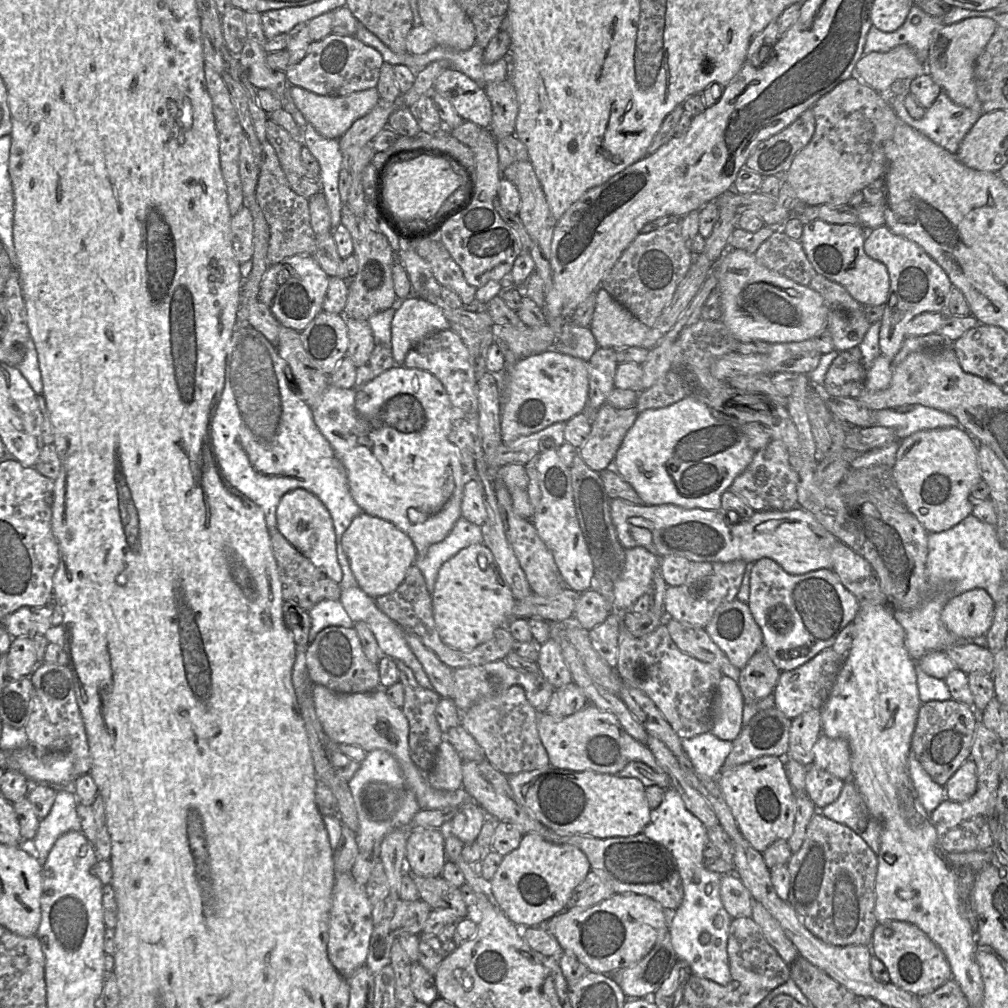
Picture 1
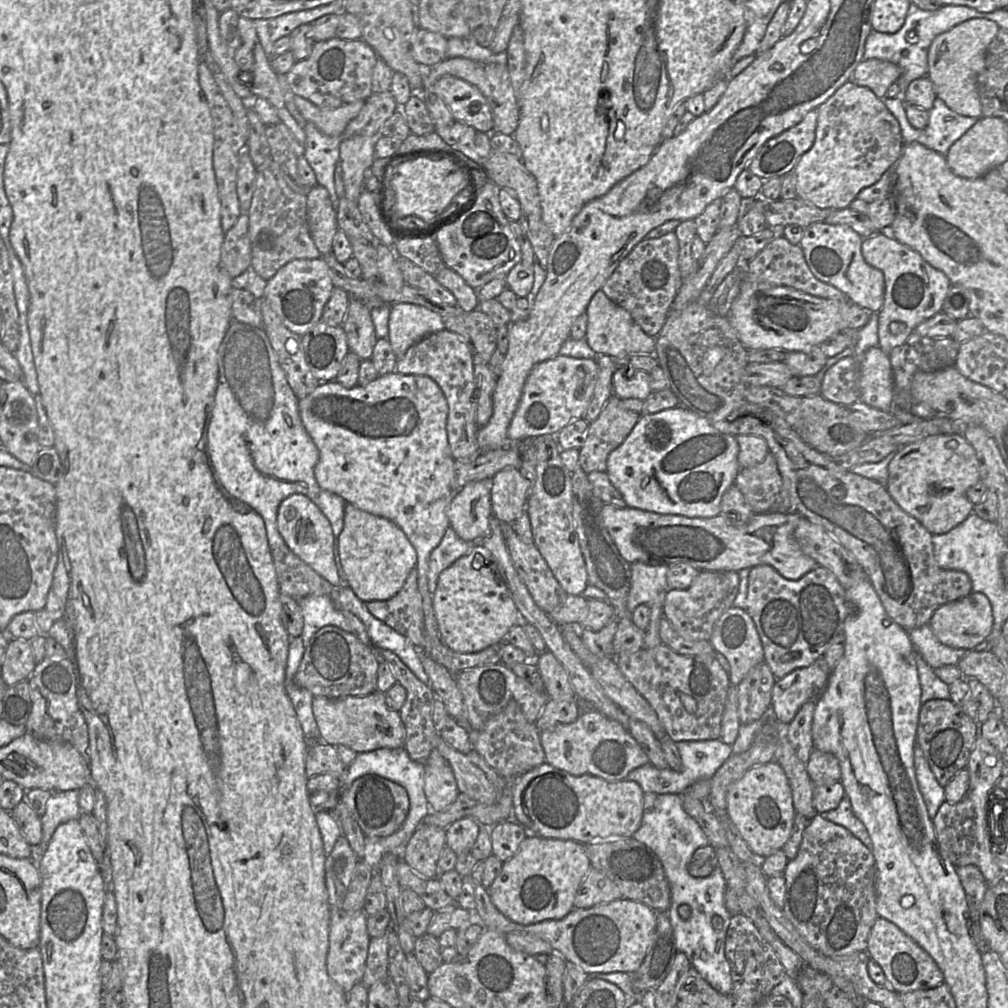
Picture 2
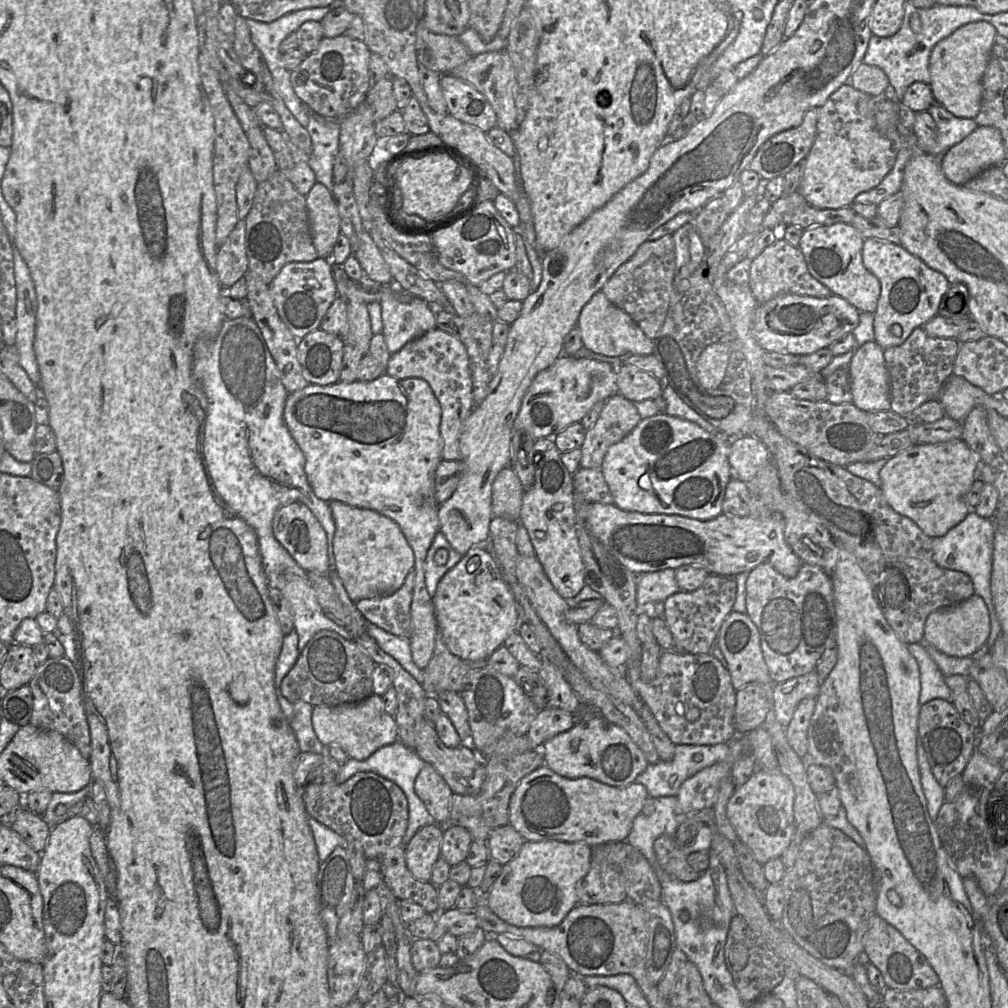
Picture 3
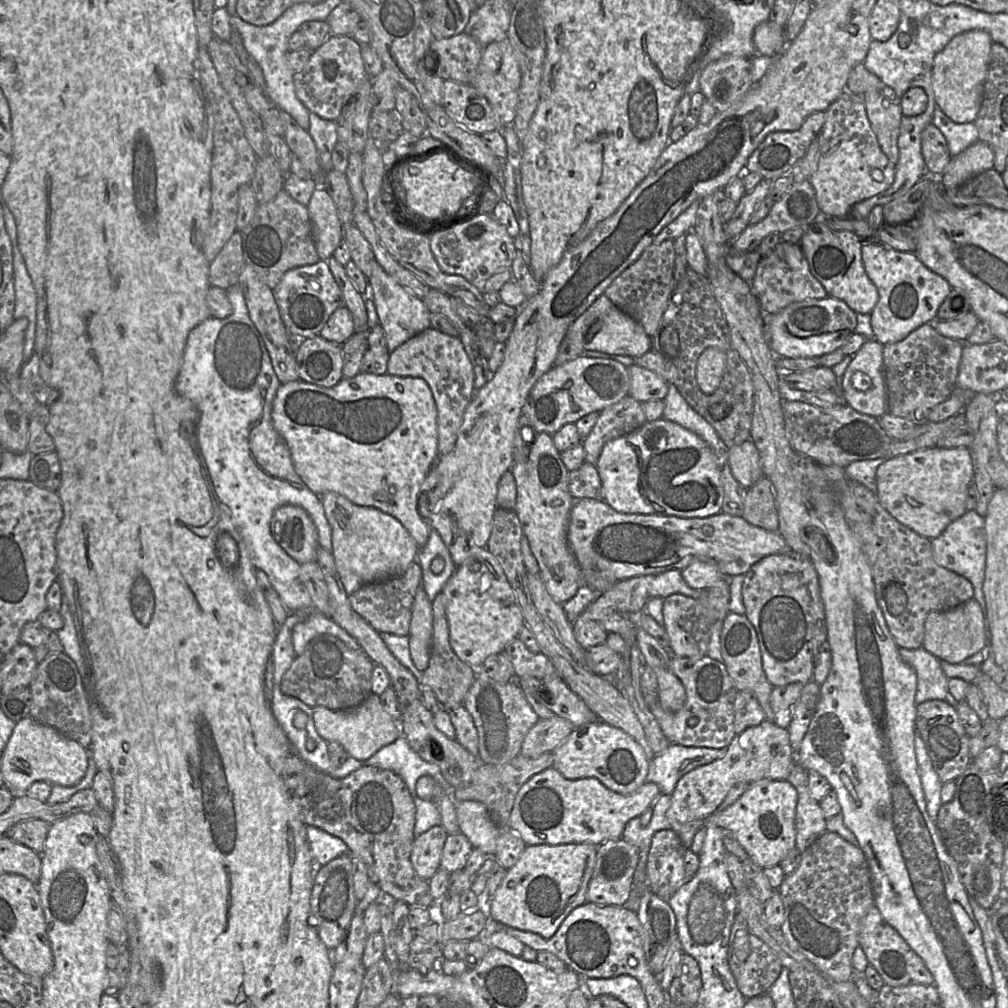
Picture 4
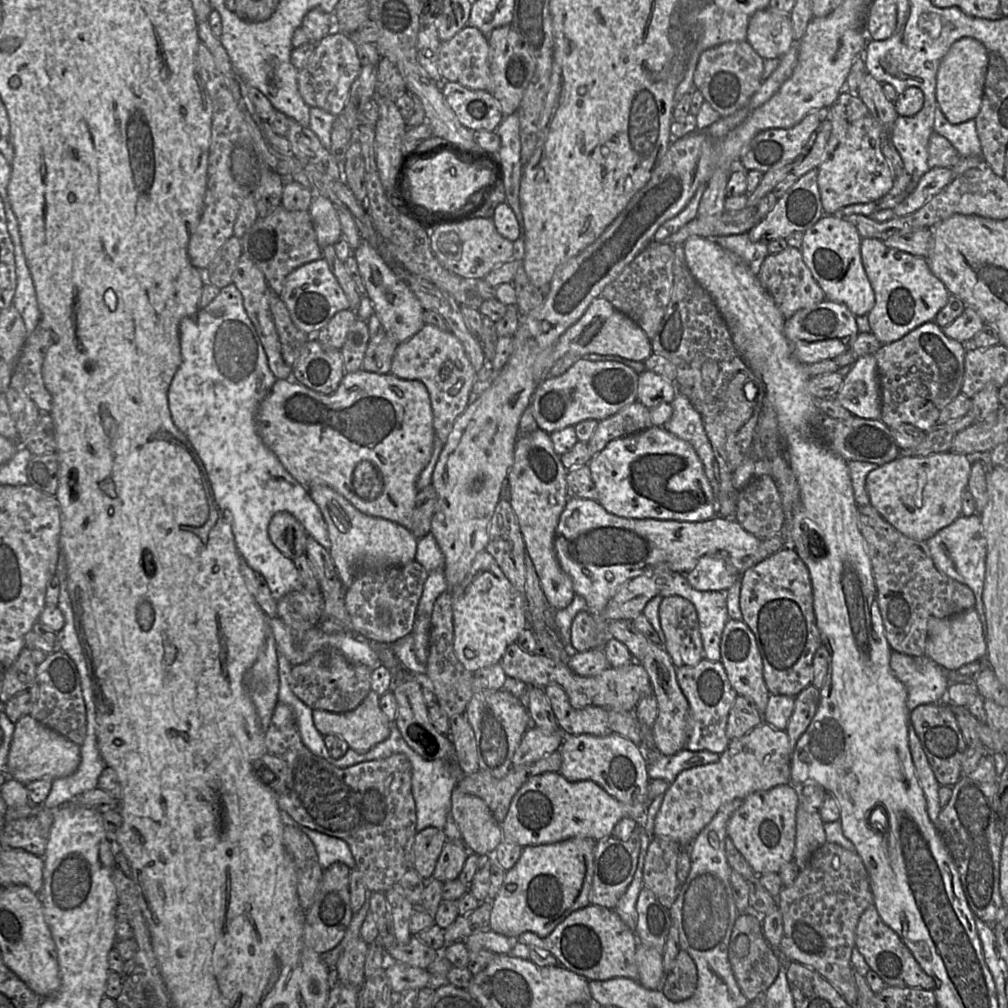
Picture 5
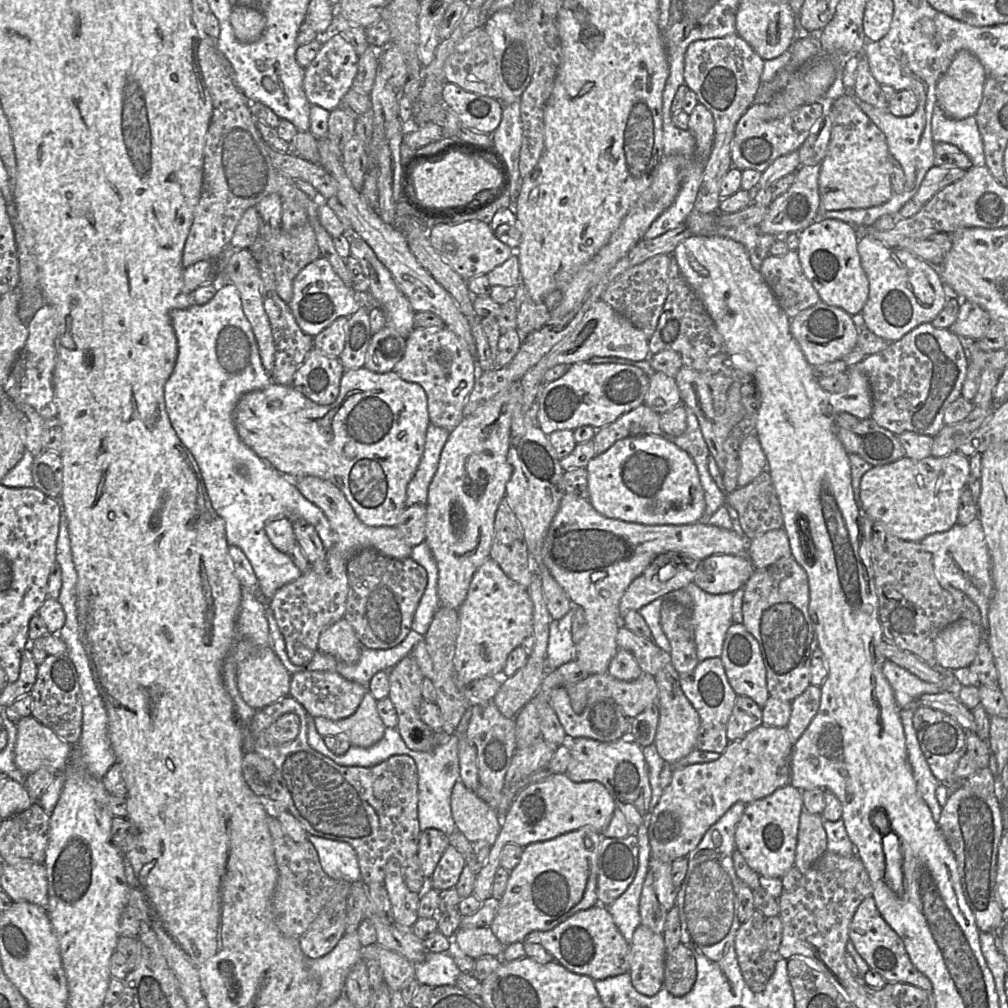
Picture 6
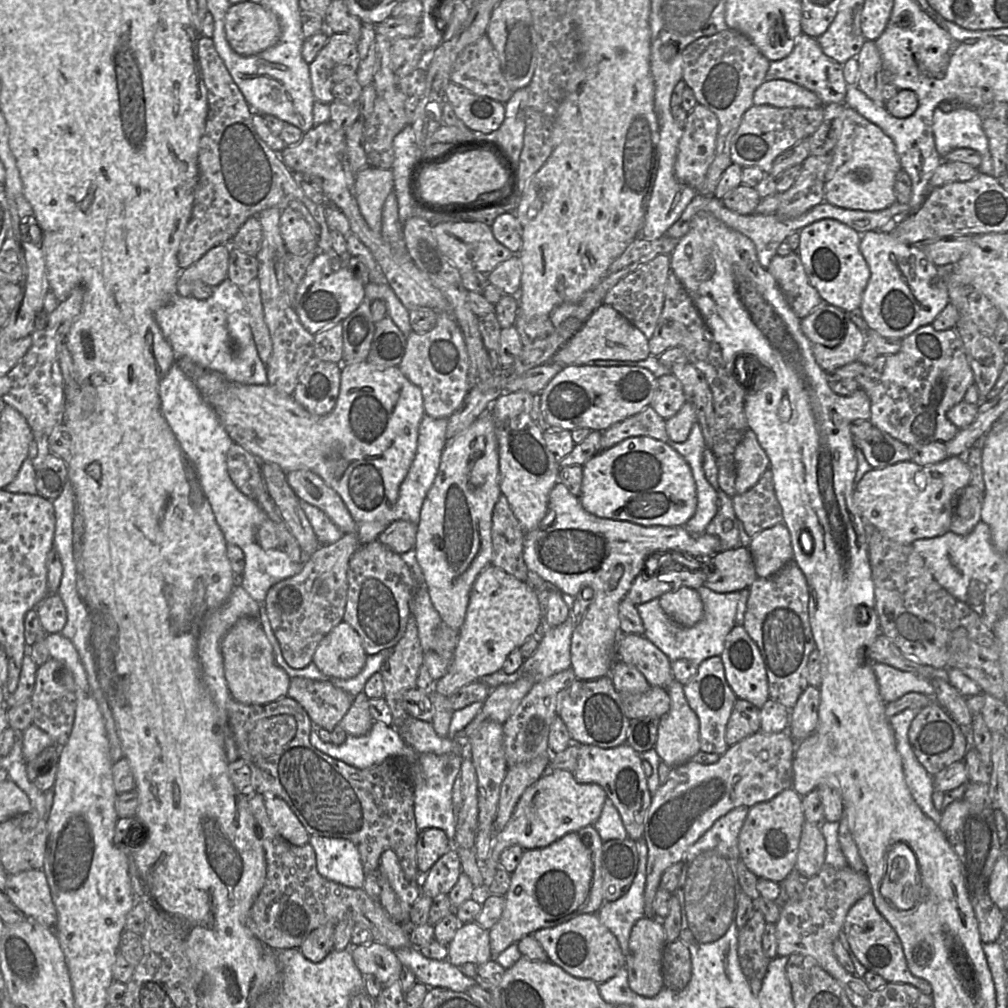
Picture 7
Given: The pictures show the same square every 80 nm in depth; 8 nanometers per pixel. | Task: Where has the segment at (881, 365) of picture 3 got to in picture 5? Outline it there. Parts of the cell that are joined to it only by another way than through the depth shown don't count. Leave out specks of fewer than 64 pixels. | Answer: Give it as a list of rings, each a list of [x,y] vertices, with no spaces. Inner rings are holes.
[[[874,354],[858,356],[835,399],[855,416],[880,419],[881,397]]]

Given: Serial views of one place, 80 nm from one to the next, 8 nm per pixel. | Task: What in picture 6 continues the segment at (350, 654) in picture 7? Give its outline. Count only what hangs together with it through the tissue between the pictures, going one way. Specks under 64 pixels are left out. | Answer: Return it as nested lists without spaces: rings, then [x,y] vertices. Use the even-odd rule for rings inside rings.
[[[342,618],[321,633],[317,651],[332,655],[344,664],[353,665],[360,657],[361,647],[353,628]]]

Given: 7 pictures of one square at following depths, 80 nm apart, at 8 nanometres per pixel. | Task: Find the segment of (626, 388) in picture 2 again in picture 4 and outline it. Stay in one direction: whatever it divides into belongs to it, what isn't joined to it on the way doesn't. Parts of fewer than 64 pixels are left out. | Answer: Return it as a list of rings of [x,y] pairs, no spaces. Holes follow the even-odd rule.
[[[633,364],[627,367],[630,376],[629,396],[638,402],[663,400],[668,393],[668,383],[654,372]]]

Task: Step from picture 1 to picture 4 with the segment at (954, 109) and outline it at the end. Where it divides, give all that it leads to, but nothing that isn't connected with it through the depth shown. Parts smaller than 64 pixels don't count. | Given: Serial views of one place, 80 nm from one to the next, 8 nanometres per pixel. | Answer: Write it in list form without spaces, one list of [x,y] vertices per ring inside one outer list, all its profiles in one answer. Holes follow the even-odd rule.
[[[937,104],[934,109],[932,123],[945,136],[952,156],[959,154],[971,144],[979,141],[979,134],[974,121],[956,123]]]

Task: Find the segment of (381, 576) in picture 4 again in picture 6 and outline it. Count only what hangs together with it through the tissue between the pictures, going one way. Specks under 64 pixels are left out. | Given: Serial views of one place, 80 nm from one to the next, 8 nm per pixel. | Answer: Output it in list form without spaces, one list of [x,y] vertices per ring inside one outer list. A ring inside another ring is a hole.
[[[305,476],[296,478],[294,483],[300,493],[323,512],[333,532],[334,545],[345,555],[351,556],[360,550],[372,549],[394,559],[410,556],[412,547],[403,540],[395,526],[370,527],[363,524],[342,492],[331,482],[316,476]]]

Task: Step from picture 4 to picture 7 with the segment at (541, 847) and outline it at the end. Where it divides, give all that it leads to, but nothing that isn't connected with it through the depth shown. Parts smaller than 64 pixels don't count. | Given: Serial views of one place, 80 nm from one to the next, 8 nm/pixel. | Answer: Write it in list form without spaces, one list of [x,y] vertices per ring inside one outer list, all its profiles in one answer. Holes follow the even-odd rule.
[[[585,826],[577,831],[570,832],[560,839],[556,840],[549,846],[543,847],[543,848],[534,848],[534,849],[527,849],[524,850],[522,859],[520,863],[518,864],[516,870],[511,874],[511,883],[510,887],[505,894],[505,907],[503,910],[503,913],[501,915],[501,918],[499,921],[489,930],[490,933],[490,948],[491,948],[491,955],[492,959],[495,959],[502,951],[507,949],[511,944],[517,944],[518,941],[520,941],[523,937],[532,935],[536,931],[543,929],[543,928],[550,928],[553,926],[556,926],[558,924],[567,922],[581,914],[587,914],[587,913],[597,913],[599,909],[604,904],[605,900],[603,897],[603,890],[602,890],[602,883],[603,883],[603,877],[602,877],[602,845],[603,841],[597,832],[597,830],[592,826]],[[521,886],[522,891],[520,894],[515,893],[516,887]]]

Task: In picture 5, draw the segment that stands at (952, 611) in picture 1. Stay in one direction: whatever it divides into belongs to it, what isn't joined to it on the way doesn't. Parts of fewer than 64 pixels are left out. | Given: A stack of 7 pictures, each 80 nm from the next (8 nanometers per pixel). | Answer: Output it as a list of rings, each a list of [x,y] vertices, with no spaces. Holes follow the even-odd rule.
[[[975,608],[947,618],[930,617],[927,624],[925,655],[942,669],[955,671],[963,665],[986,659],[987,643],[985,633]]]

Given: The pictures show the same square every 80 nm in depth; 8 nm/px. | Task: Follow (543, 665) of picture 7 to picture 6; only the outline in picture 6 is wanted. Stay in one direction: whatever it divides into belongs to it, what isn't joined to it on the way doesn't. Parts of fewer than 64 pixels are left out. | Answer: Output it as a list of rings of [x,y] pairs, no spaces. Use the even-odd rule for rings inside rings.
[[[571,602],[571,609],[559,620],[552,620],[549,626],[549,637],[546,656],[546,673],[561,665],[575,660],[575,645],[572,639],[572,620],[576,606]]]

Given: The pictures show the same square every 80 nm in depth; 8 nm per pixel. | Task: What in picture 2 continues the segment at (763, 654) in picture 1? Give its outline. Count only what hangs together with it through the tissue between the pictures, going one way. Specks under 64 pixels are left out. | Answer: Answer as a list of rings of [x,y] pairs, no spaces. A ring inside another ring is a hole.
[[[763,661],[754,666],[738,684],[740,724],[750,724],[759,720],[771,708],[775,681],[769,666]]]

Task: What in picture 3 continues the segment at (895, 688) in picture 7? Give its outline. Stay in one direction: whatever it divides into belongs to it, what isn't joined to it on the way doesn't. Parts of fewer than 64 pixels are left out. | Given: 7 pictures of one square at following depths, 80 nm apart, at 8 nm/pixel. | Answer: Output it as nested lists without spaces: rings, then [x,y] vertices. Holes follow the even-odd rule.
[[[913,643],[907,646],[919,667],[920,706],[933,699],[951,701],[952,691],[944,681],[945,676],[930,657],[923,643]]]

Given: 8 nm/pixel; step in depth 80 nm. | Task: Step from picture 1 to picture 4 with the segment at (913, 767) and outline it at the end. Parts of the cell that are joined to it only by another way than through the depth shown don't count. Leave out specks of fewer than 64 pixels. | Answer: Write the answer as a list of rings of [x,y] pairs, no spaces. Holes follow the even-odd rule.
[[[915,726],[914,747],[915,747],[915,755],[916,755],[916,761],[918,766],[918,772],[920,775],[921,785],[922,785],[922,789],[923,789],[923,793],[926,801],[926,810],[928,812],[930,819],[935,823],[935,820],[938,816],[939,809],[942,805],[941,789],[943,784],[940,781],[935,770],[933,769],[932,762],[927,754],[923,740],[921,736],[916,732],[916,726]]]

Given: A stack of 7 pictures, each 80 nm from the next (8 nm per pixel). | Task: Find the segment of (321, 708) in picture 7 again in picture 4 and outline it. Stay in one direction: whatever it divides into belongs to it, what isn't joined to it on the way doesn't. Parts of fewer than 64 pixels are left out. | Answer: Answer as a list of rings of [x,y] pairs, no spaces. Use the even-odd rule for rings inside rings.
[[[321,634],[313,638],[302,654],[295,657],[284,674],[281,691],[298,698],[311,708],[322,706],[331,710],[346,710],[359,706],[372,690],[375,663],[360,648],[351,649],[336,636]]]

